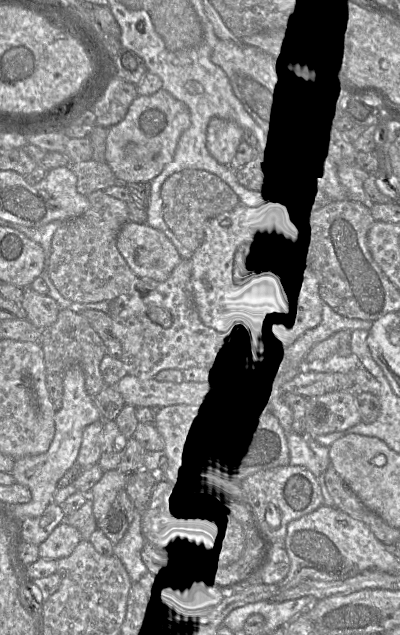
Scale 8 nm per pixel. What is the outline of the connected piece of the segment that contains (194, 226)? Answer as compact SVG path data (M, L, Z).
M185 169L167 178L161 187L161 198L166 225L191 252L195 252L202 245L205 226L209 220L244 206L241 198L221 178L197 169Z

